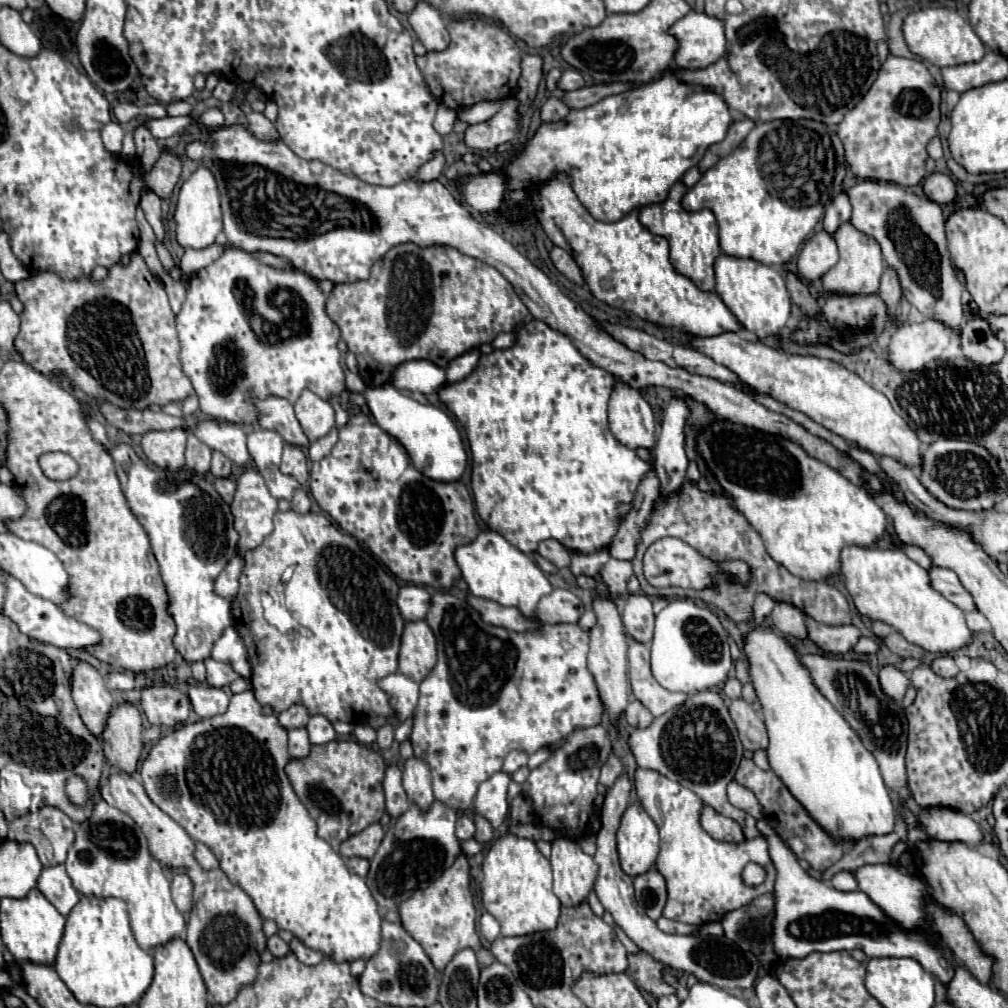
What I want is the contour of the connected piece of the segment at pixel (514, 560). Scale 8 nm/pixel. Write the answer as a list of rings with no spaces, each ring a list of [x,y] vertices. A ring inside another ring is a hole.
[[[482,531],[472,543],[458,547],[456,563],[472,595],[496,601],[506,607],[516,607],[524,617],[536,617],[538,601],[552,591],[550,581],[536,565],[536,561],[520,549],[516,549],[514,545],[510,545],[496,531]]]

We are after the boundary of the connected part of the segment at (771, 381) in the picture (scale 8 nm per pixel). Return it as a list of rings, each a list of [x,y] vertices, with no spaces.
[[[724,333],[708,339],[694,337],[692,345],[694,349],[700,349],[712,357],[716,363],[732,369],[758,393],[770,395],[776,401],[806,413],[810,419],[842,439],[858,443],[858,447],[870,451],[872,455],[888,455],[892,459],[900,459],[900,463],[908,463],[912,469],[920,467],[922,451],[916,433],[908,427],[908,423],[904,423],[904,419],[900,419],[900,415],[896,415],[890,401],[880,395],[880,391],[864,383],[856,373],[844,369],[842,365],[810,355],[802,357],[776,351],[758,341],[748,341],[740,333]]]

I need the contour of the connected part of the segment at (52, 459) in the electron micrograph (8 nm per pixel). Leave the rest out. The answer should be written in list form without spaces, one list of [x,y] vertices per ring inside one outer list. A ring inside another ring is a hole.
[[[46,453],[40,457],[40,467],[46,477],[54,481],[64,481],[76,475],[78,465],[76,461],[66,453]]]

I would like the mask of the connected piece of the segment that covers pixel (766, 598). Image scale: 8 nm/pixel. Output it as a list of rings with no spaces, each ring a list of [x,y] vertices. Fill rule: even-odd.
[[[758,593],[758,595],[756,595],[754,605],[752,605],[756,623],[764,623],[764,619],[768,619],[768,615],[772,613],[774,603],[776,603],[776,601],[774,601],[770,595],[766,595],[766,593]]]

